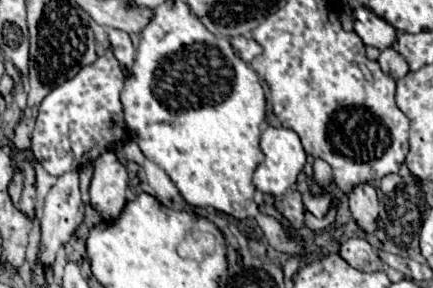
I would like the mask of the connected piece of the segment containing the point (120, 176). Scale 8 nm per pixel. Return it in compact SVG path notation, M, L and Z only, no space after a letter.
M113 152L101 154L93 162L93 178L89 186L91 206L103 218L117 218L127 202L127 170Z

